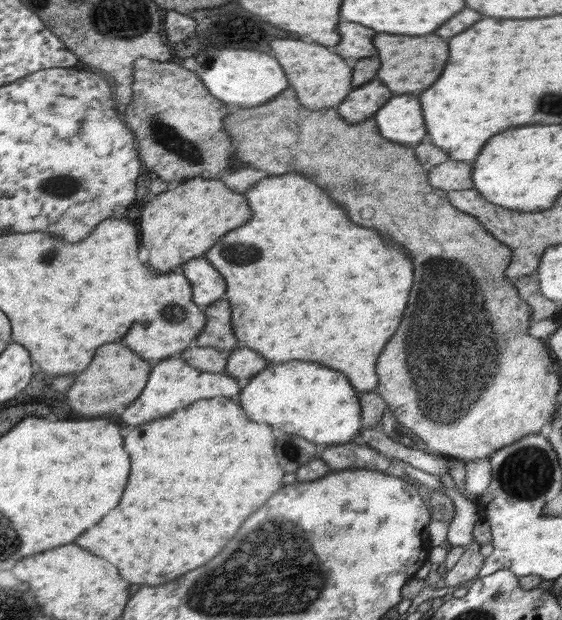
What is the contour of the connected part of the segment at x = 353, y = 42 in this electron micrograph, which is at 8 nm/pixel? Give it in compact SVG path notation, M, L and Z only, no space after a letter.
M340 23L340 43L336 47L332 47L330 51L336 51L340 57L348 59L364 59L364 57L372 57L376 55L376 47L372 45L372 37L376 35L372 29L362 27L360 23Z

